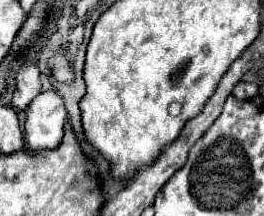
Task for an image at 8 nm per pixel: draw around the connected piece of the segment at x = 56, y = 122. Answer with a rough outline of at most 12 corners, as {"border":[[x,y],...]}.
{"border":[[47,89],[25,113],[29,151],[61,143],[67,107]]}

